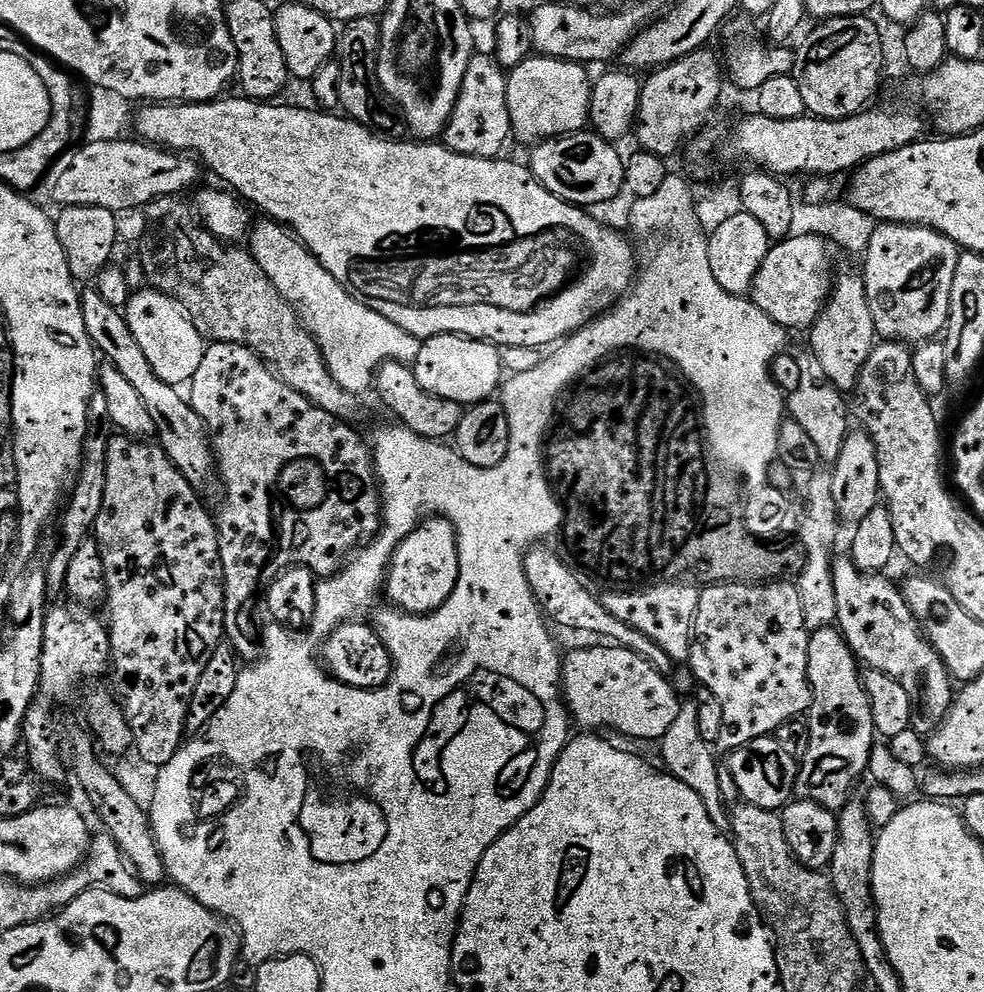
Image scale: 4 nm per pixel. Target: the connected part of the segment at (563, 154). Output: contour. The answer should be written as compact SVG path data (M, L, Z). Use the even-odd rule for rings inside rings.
M585 130L582 132L570 132L567 136L553 136L551 140L541 140L531 149L532 157L526 160L533 178L550 194L565 200L567 204L574 204L585 210L595 209L595 204L608 204L619 192L625 191L624 186L624 161L625 157L615 143L602 138L597 132Z

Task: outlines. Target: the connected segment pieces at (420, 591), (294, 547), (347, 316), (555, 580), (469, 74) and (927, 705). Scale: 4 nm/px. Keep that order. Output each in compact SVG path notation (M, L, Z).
M433 515L425 518L394 550L392 561L388 564L386 573L386 600L405 614L430 613L444 605L458 580L458 546L456 545L456 531L449 520L443 516Z
M209 343L205 350L205 356L202 358L202 364L198 366L197 373L194 374L192 380L190 381L190 388L192 388L192 396L190 395L190 403L192 409L198 414L198 418L202 418L204 423L205 430L208 431L208 439L212 442L212 451L214 453L214 468L218 473L218 480L224 483L224 501L220 504L220 513L217 511L215 513L214 519L216 522L216 533L218 534L218 542L220 543L220 557L222 558L222 566L224 567L224 634L227 640L227 643L230 645L233 652L236 653L237 657L243 658L245 656L245 661L252 661L256 658L258 654L258 641L262 636L261 625L251 624L248 621L248 616L244 613L244 608L252 608L256 604L255 596L261 595L262 589L271 584L275 580L277 574L284 571L286 568L309 568L312 572L312 575L317 578L327 578L330 576L337 575L339 573L342 565L359 549L361 546L368 543L373 536L377 535L379 528L382 523L382 497L378 487L378 477L376 475L376 469L374 467L374 452L370 447L369 441L368 444L351 428L352 424L349 423L347 419L340 419L335 417L334 414L328 414L326 411L320 409L314 404L314 402L307 400L302 394L298 391L291 389L286 382L279 379L277 375L274 374L273 369L265 363L265 360L259 356L254 350L247 348L245 345L238 344L225 344L225 343Z
M264 218L251 229L250 251L262 266L266 278L274 282L278 294L292 305L300 323L312 335L324 352L326 366L334 381L344 390L357 394L373 387L376 372L390 360L413 365L418 358L421 337L412 336L402 326L382 318L370 306L362 306L318 262L313 252L308 251L285 225L271 218Z
M533 546L525 551L526 582L530 582L530 590L540 605L541 612L553 625L556 623L558 627L569 628L572 632L585 632L588 636L601 636L604 639L601 641L611 642L617 648L625 648L638 654L662 673L673 671L674 661L670 654L666 654L666 650L662 650L662 646L646 638L646 634L626 626L626 622L614 618L614 614L606 610L603 599L599 595L595 596L590 589L584 588L583 582L564 565L562 557L552 556L550 549L540 547L544 546Z
M473 55L470 66L466 66L466 78L462 78L462 90L456 99L454 110L450 114L448 124L442 133L442 143L447 148L458 154L466 154L470 158L482 158L483 160L494 160L501 155L500 152L507 146L512 136L512 123L510 112L506 102L506 90L508 89L508 78L505 69L496 63L495 55L480 56Z
M837 555L833 559L832 576L834 599L837 603L835 623L838 625L840 633L844 635L844 641L848 643L850 650L861 665L867 666L873 672L881 672L894 678L894 682L898 682L898 686L902 686L902 690L906 690L906 694L910 694L914 705L915 727L921 733L931 733L936 725L943 724L944 715L952 706L954 681L949 676L948 669L940 661L940 655L934 650L934 646L925 638L910 606L906 606L903 591L897 585L895 588L887 580L887 575L861 572L859 566L847 555Z

